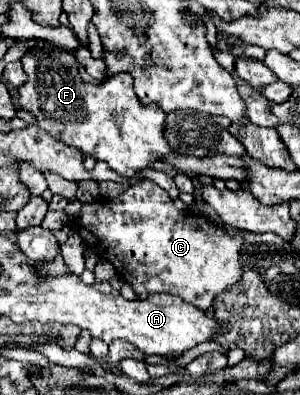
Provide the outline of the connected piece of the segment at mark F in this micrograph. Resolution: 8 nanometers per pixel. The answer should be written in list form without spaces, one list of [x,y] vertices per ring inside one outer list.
[[[38,42],[20,58],[20,62],[28,76],[28,80],[22,86],[18,86],[20,108],[34,114],[36,126],[44,128],[50,136],[56,136],[56,140],[74,146],[96,160],[106,162],[114,172],[126,178],[132,178],[142,168],[148,168],[154,160],[160,160],[164,154],[172,152],[170,144],[162,134],[164,112],[156,104],[142,106],[138,102],[132,88],[132,76],[128,72],[120,72],[120,76],[110,76],[100,84],[84,82],[78,70],[78,60],[70,52],[56,48],[50,42]]]

